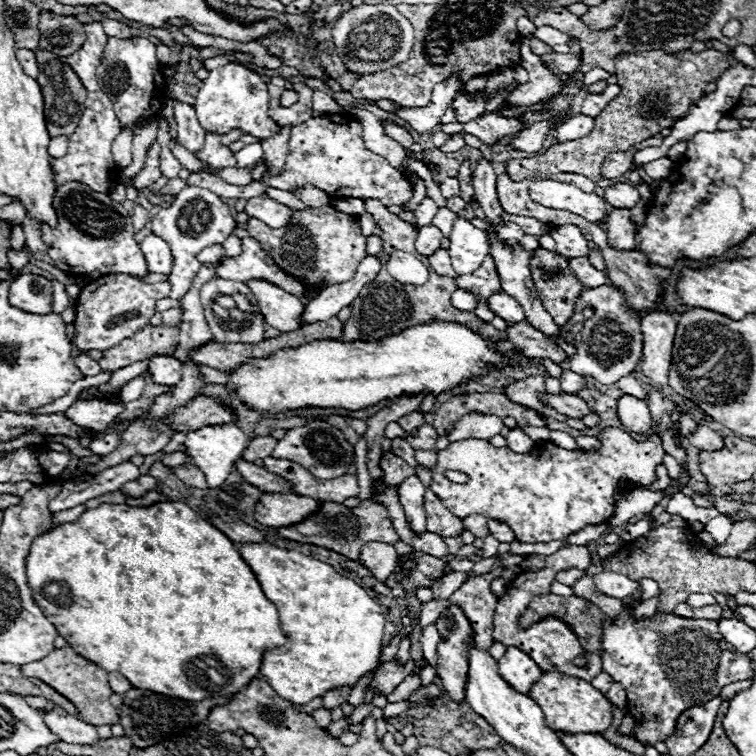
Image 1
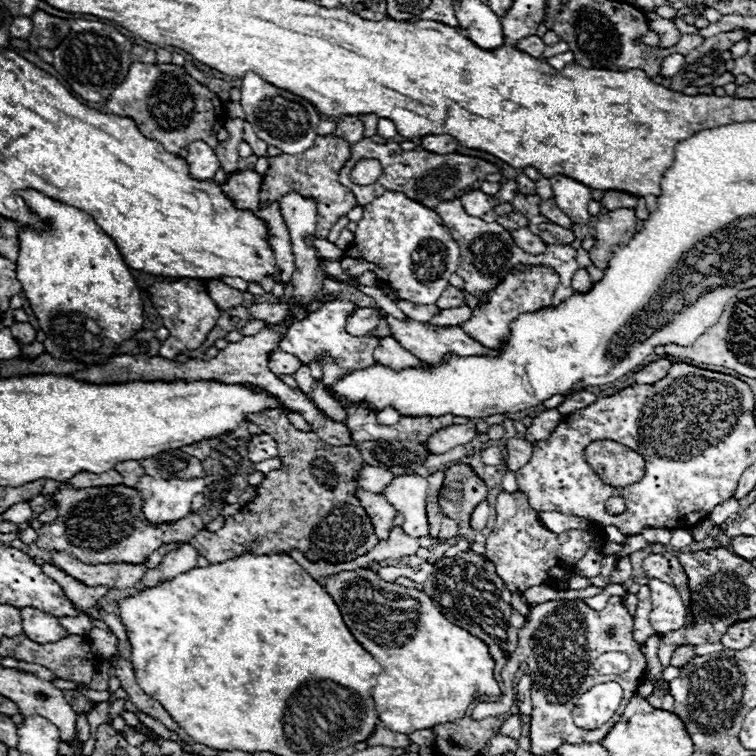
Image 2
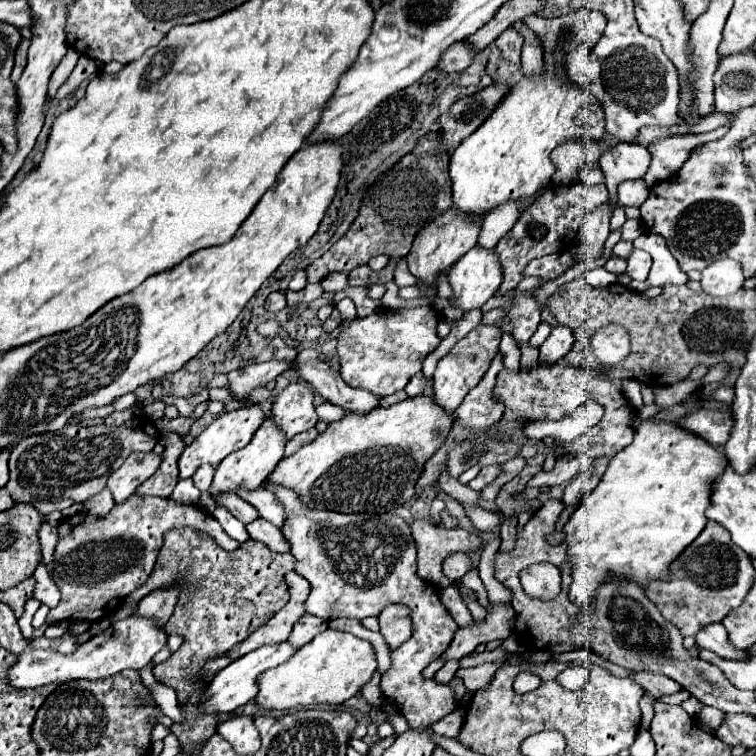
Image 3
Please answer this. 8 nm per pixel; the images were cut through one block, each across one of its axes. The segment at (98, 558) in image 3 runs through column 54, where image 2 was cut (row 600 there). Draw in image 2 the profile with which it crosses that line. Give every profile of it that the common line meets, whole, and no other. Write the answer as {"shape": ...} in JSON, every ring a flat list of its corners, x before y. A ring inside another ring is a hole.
{"shape":[[610,596,608,602,606,602,606,606,604,606,604,610,594,610,588,604,584,604,584,600,548,600,548,602,530,606,530,612,526,616,526,624,522,628,518,628,518,648,516,648,514,656,520,662,526,662,528,664,528,676,532,678,530,696,532,696,534,712,532,712,532,722,530,722,530,740,532,740,532,752,534,754,552,752,558,744,564,744,564,742,570,742,570,744,576,744,576,742,582,742,582,740,600,742,612,726,620,719,624,708,630,700,630,696,642,684,642,676,644,676,644,670,646,670,646,658,644,658,642,650,640,650,640,644,632,638,632,630,634,630,632,624,634,624,634,620,626,612,620,596],[608,628,614,628,616,630,616,636,614,638,608,638,608,634,606,634],[606,652,624,652,630,658,630,670,624,672,622,674,622,682,618,682,622,686,622,690,624,690,624,698,620,708,606,724,601,726,601,729,582,730,572,720,574,700,582,692,588,692,594,684,600,684,600,682,606,682,606,680,614,680,614,682,618,680,614,676,600,676,594,670,594,666,592,666,592,662,600,654,606,654]]}

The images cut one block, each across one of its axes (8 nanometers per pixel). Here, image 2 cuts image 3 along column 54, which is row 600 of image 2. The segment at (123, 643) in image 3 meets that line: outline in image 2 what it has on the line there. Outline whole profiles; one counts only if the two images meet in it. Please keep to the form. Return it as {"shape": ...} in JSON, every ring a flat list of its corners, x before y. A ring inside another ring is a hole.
{"shape":[[648,580,648,586,652,590,652,604,654,604,650,612,652,628,660,634,682,628,686,620,686,606,678,590,662,580]]}

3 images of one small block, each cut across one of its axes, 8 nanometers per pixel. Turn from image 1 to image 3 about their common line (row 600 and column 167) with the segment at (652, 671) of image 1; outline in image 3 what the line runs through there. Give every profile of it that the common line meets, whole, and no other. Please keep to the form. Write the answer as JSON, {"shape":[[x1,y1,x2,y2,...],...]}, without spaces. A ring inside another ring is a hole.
{"shape":[[178,588,154,590,146,598,140,600,134,614,138,614,140,618,154,618,158,626,164,626,174,612,176,600,178,600]]}

